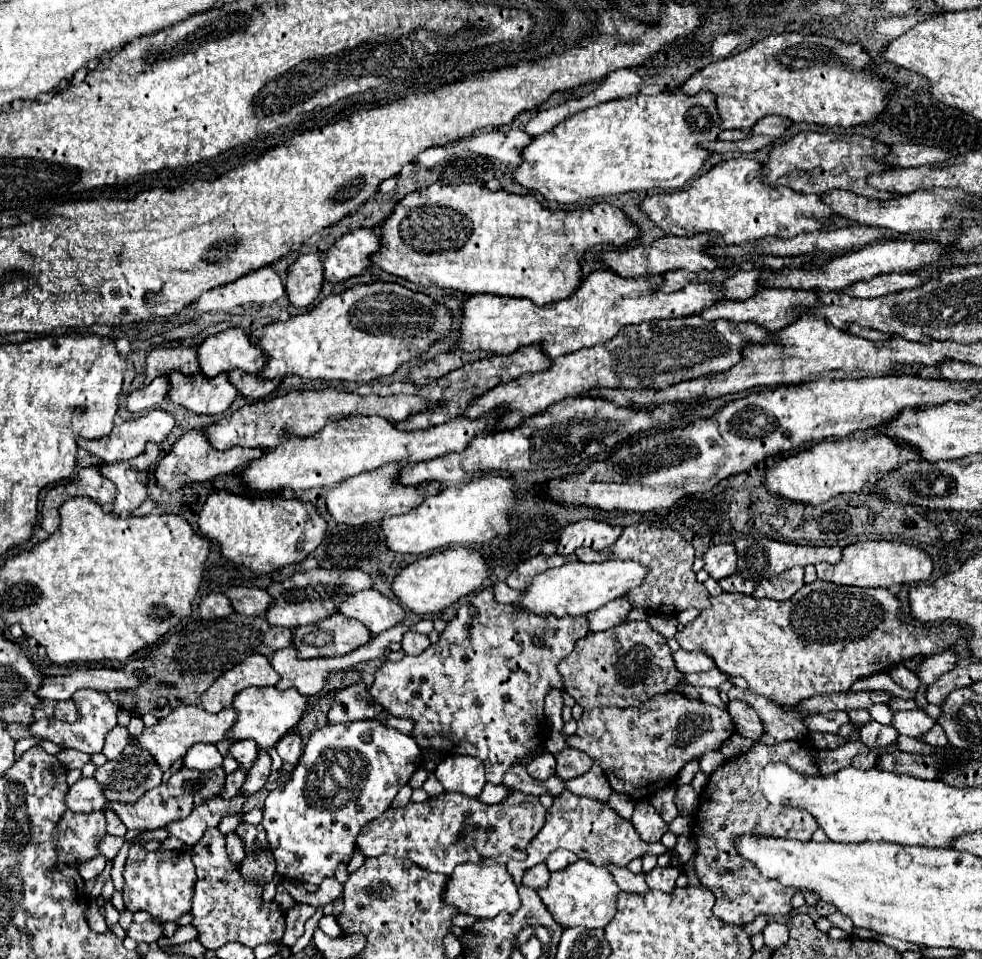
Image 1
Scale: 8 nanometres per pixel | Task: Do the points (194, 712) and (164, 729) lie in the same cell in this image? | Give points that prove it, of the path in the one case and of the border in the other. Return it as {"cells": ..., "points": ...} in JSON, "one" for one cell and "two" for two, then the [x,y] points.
{"cells":"one","points":[[172,727]]}

